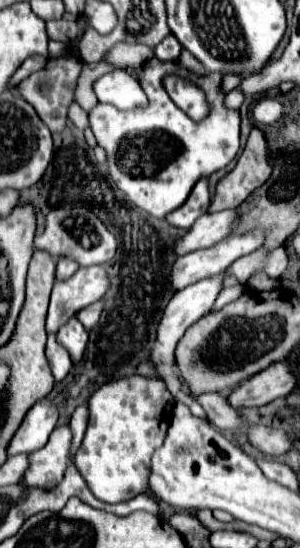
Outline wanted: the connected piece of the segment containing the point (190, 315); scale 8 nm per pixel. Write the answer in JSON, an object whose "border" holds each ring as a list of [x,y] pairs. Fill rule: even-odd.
{"border":[[[220,274],[220,276],[214,276],[214,278],[208,278],[208,280],[200,280],[192,286],[186,286],[184,290],[176,292],[172,296],[172,300],[168,300],[168,304],[164,306],[164,312],[162,312],[162,318],[160,318],[160,324],[156,328],[156,344],[152,344],[152,352],[148,354],[148,364],[154,368],[154,372],[164,380],[168,390],[175,396],[176,400],[184,400],[184,403],[189,406],[191,412],[199,418],[207,419],[206,413],[201,405],[190,396],[188,396],[183,390],[182,380],[178,378],[178,372],[176,372],[176,366],[174,366],[174,350],[176,350],[176,344],[178,340],[184,336],[186,328],[192,326],[196,320],[200,320],[208,310],[210,306],[214,304],[220,288],[222,288],[222,278],[226,274]]]}

